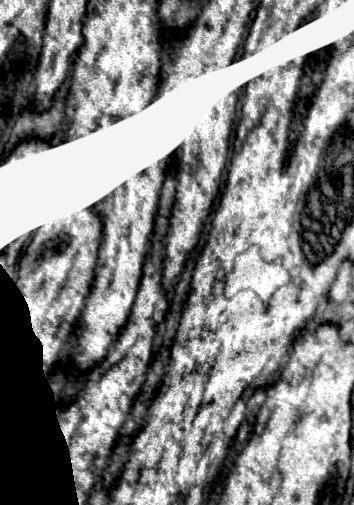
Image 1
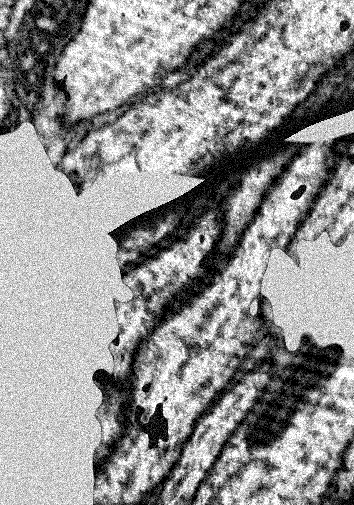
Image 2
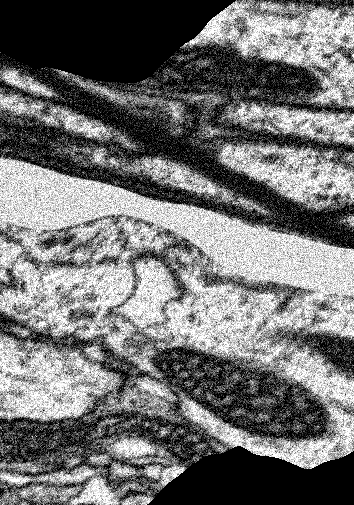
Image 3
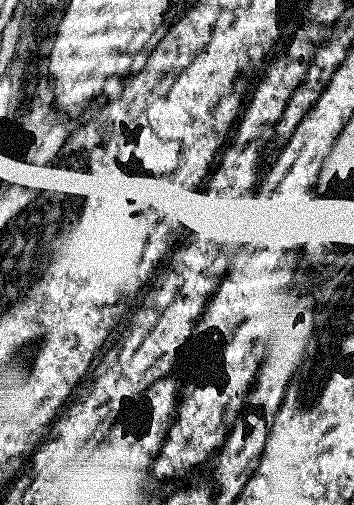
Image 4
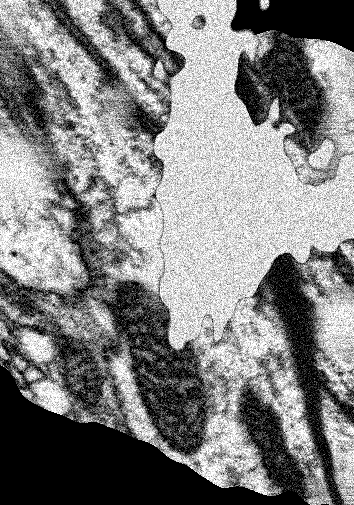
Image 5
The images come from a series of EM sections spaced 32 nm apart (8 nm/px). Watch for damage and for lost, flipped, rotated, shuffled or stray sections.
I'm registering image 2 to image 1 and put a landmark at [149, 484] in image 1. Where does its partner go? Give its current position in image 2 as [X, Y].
[313, 46]

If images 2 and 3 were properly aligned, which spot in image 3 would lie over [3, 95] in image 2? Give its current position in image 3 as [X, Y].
[116, 443]

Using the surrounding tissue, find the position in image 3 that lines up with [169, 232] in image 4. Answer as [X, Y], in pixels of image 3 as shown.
[191, 252]

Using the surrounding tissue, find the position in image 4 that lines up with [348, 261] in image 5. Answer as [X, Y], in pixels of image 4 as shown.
[229, 443]

